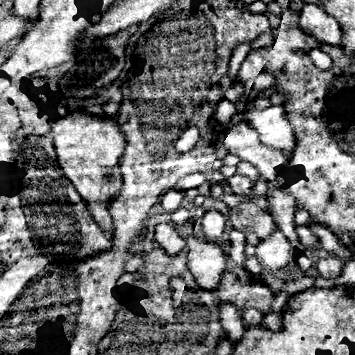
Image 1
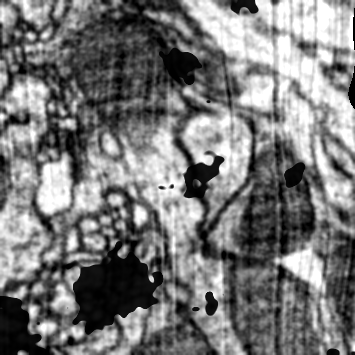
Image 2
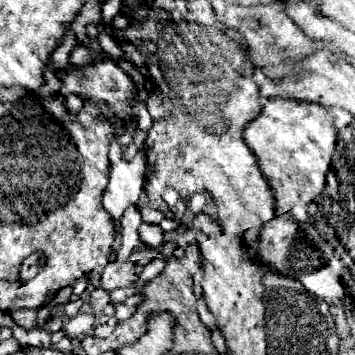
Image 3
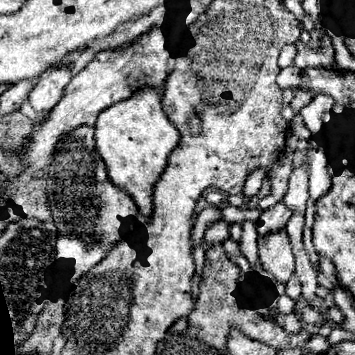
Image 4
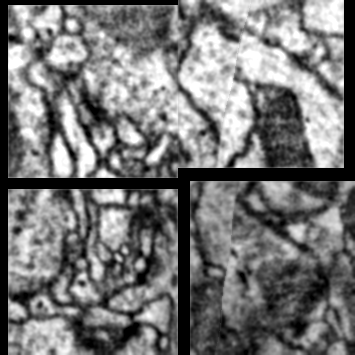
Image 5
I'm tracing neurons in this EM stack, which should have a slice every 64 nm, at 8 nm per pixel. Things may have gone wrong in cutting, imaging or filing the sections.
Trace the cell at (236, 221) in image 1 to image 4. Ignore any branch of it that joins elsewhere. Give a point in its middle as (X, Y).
(275, 251)

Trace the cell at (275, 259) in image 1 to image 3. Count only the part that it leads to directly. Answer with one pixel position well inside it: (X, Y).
(98, 300)

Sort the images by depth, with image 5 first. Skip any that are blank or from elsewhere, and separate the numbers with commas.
5, 4, 3, 2, 1

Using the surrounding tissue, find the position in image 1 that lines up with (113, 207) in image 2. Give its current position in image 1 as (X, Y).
(199, 187)

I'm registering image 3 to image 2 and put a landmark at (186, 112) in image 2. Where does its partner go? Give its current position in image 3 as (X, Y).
(257, 112)

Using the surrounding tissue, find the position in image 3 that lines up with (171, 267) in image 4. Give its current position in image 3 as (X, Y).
(230, 291)

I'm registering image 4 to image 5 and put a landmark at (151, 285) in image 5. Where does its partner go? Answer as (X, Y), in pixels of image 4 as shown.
(249, 325)

